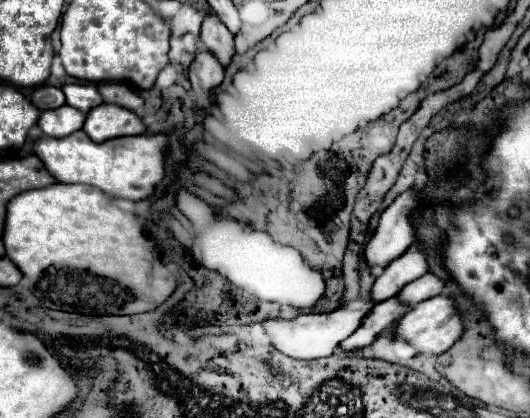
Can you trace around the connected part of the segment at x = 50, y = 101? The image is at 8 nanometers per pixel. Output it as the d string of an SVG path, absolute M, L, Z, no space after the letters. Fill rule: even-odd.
M38 86L32 96L30 96L30 102L40 110L52 110L52 108L60 108L66 98L64 98L64 92L56 86Z

